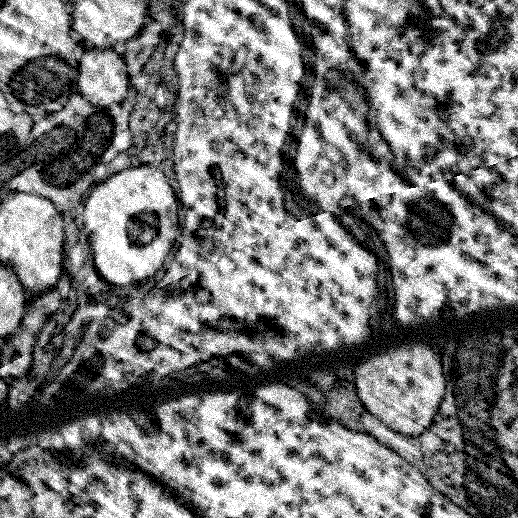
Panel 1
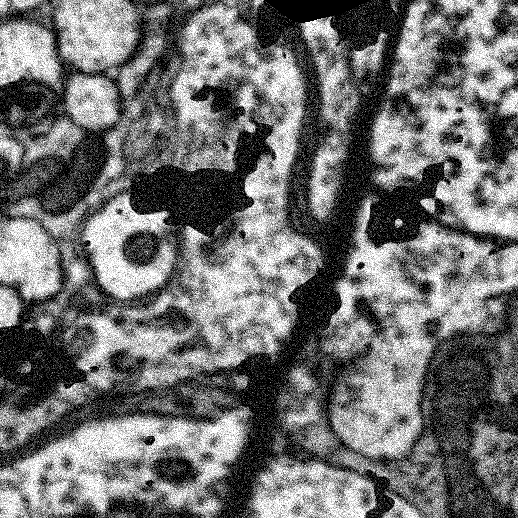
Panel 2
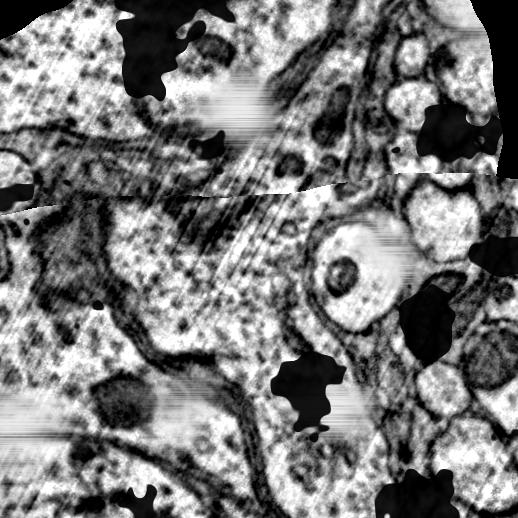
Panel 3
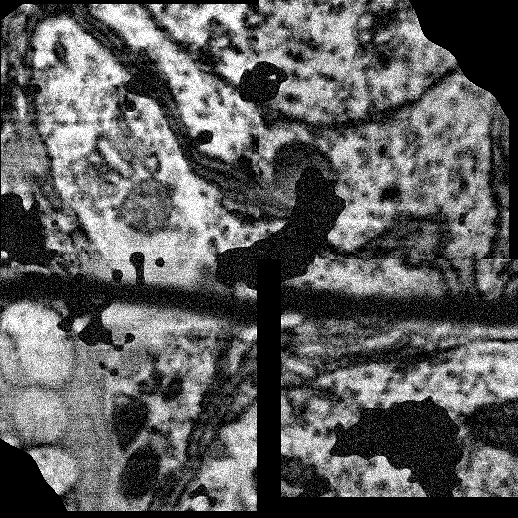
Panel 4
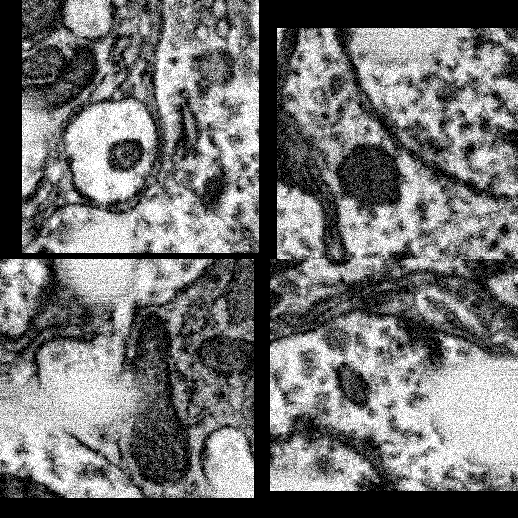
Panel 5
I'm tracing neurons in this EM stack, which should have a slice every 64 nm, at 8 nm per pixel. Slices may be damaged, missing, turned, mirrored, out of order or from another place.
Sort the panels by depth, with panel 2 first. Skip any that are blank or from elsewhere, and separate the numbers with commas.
2, 1, 3, 5, 4

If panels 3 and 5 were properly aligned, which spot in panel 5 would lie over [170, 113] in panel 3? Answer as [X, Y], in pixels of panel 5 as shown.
[417, 342]

